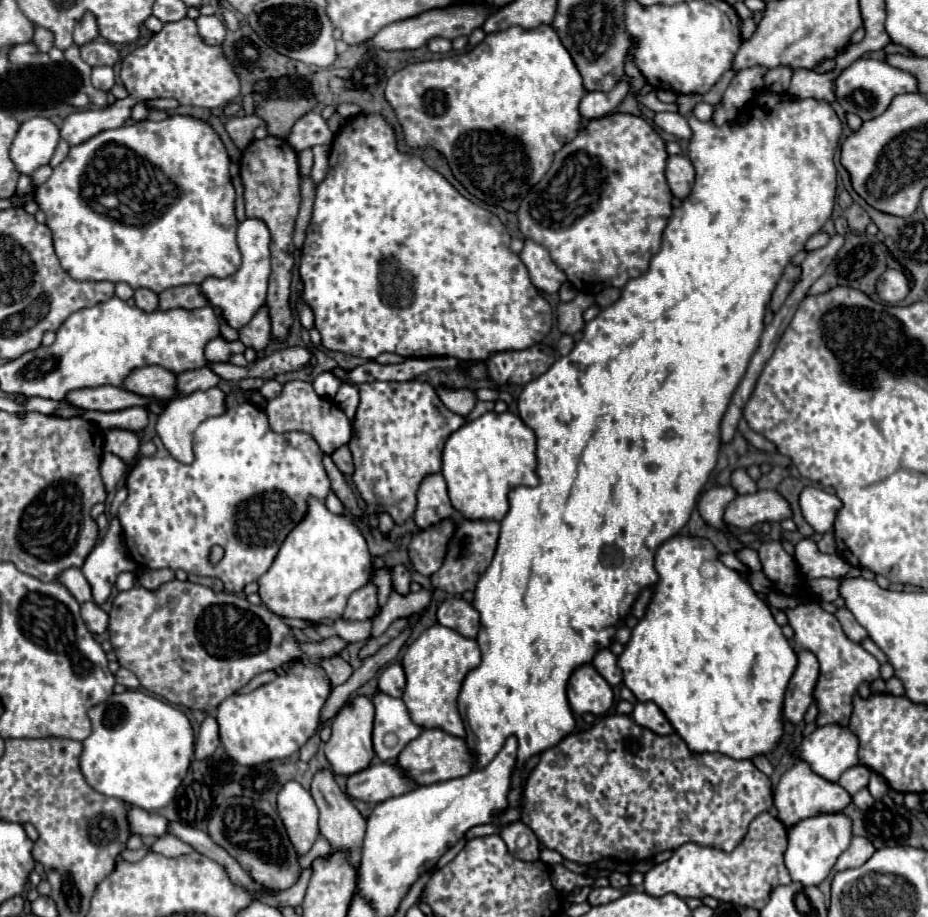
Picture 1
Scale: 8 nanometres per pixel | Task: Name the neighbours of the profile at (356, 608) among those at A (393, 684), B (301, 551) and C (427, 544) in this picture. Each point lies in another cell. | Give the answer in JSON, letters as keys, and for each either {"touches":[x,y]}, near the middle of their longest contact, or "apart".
{"A":"apart","B":{"touches":[350,595]},"C":"apart"}

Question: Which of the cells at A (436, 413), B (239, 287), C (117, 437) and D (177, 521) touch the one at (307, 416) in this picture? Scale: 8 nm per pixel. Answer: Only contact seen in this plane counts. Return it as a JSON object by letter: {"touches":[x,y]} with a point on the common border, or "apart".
{"A":{"touches":[350,433]},"B":"apart","C":"apart","D":{"touches":[291,430]}}

